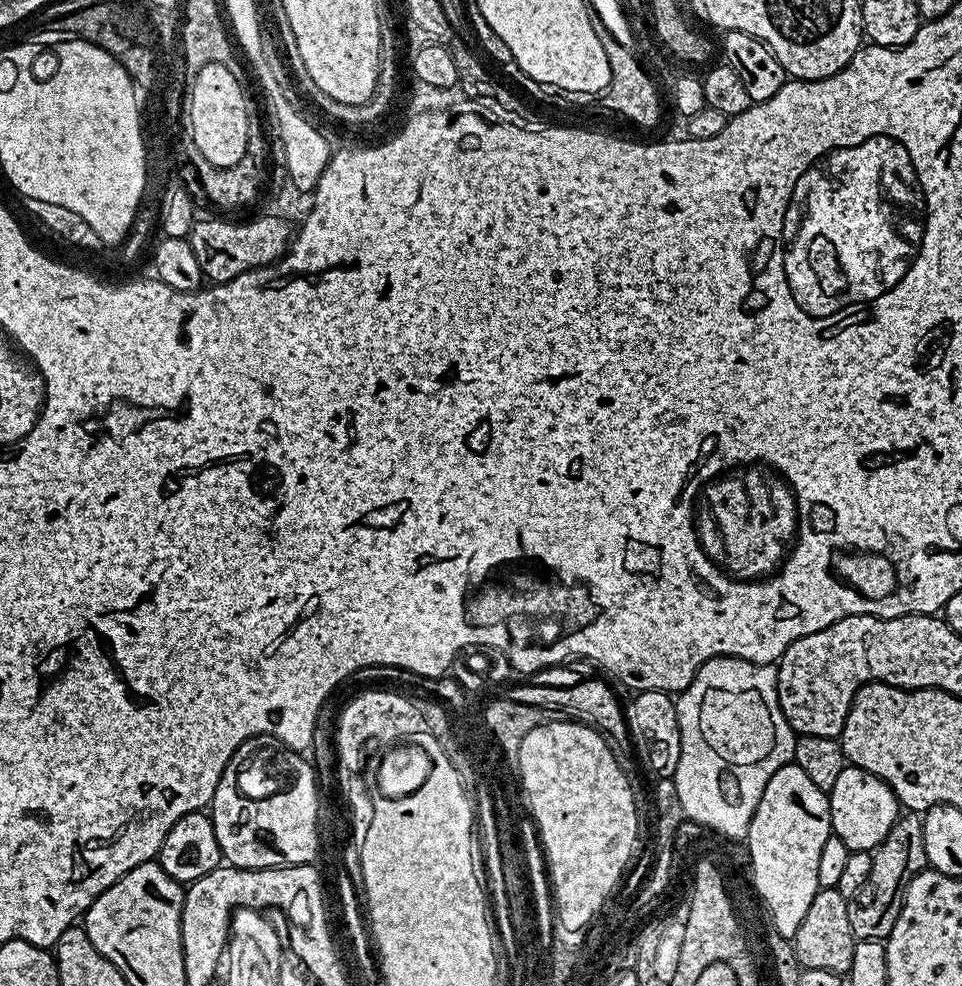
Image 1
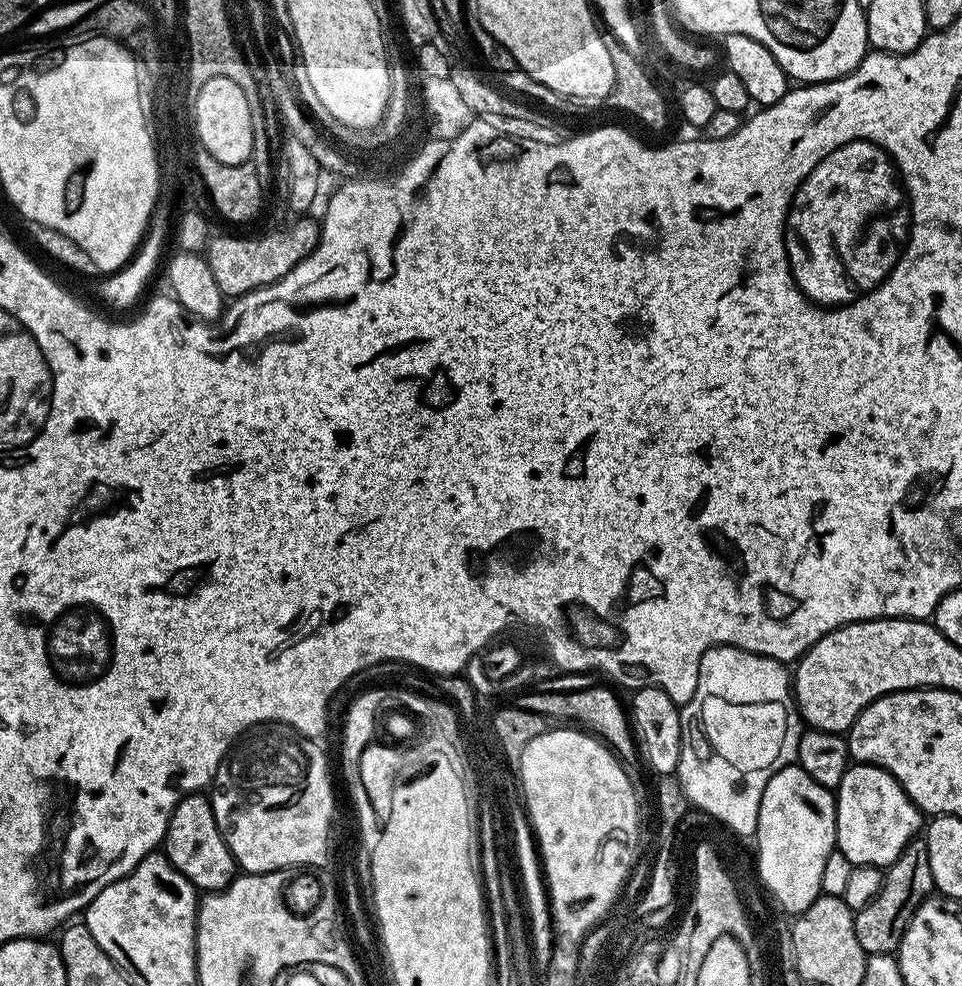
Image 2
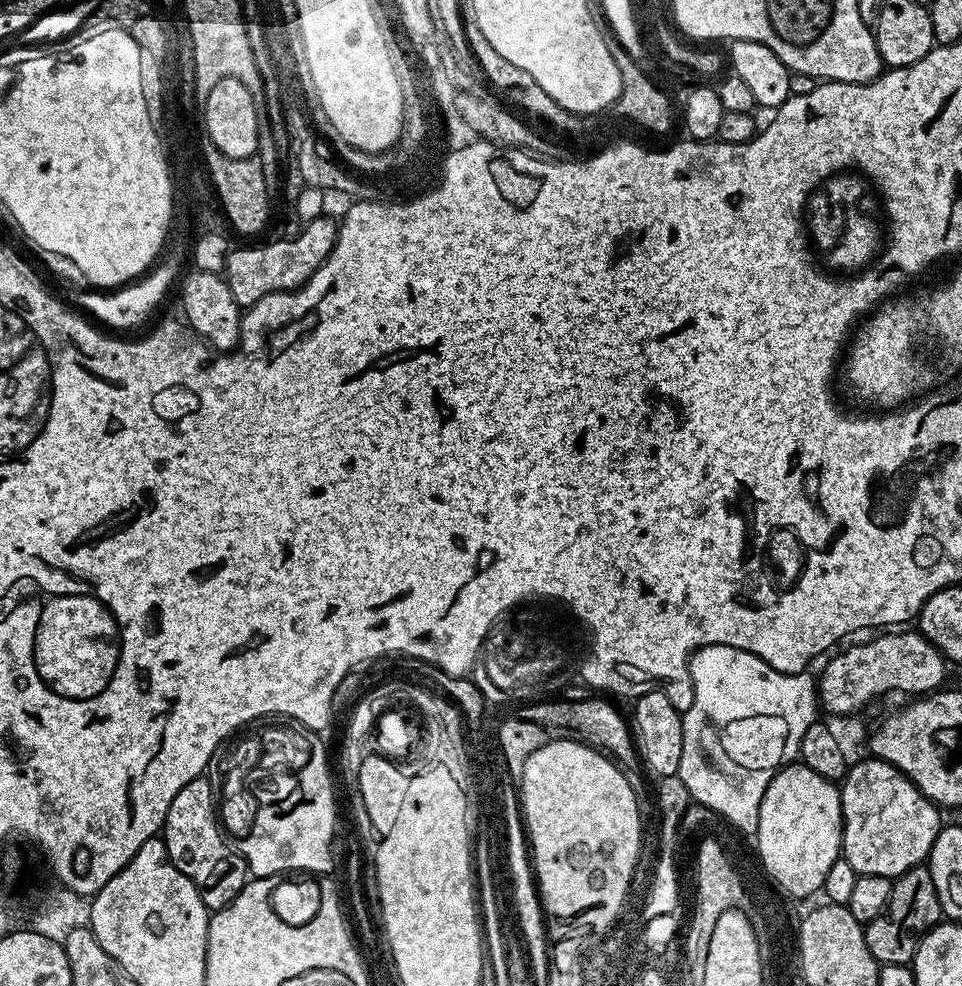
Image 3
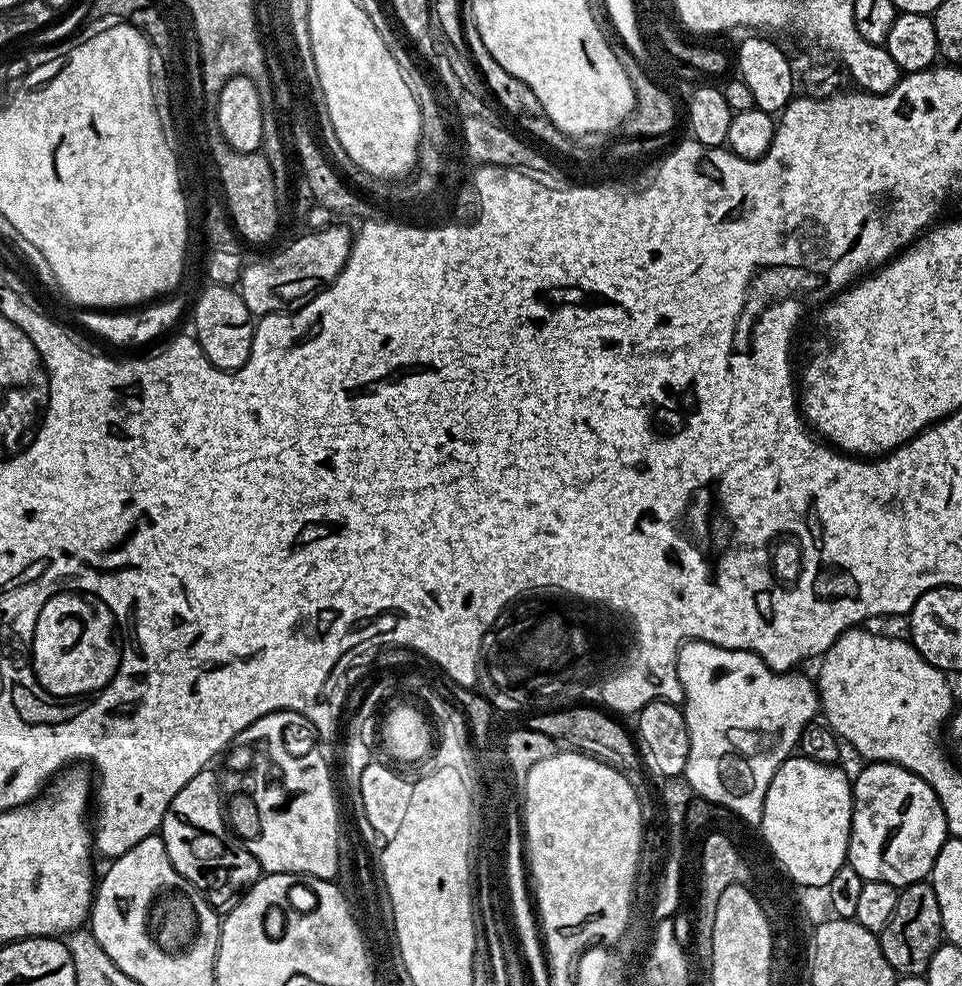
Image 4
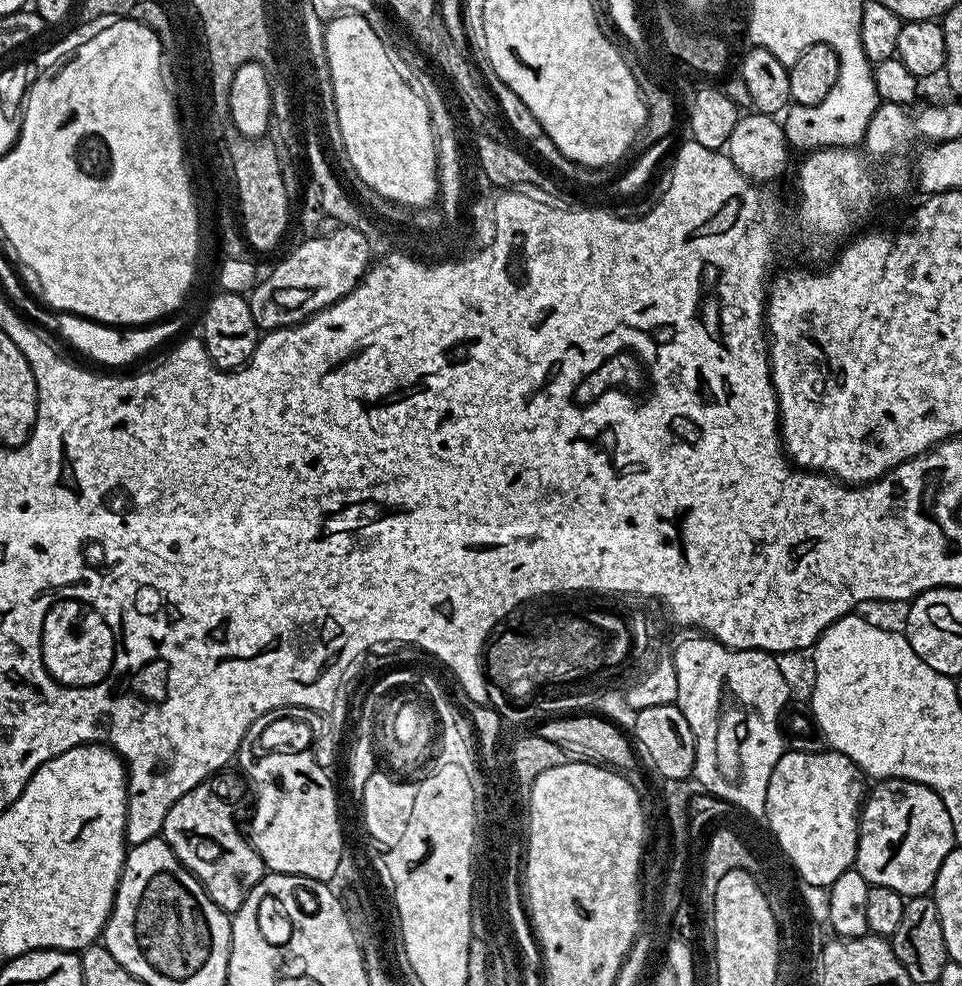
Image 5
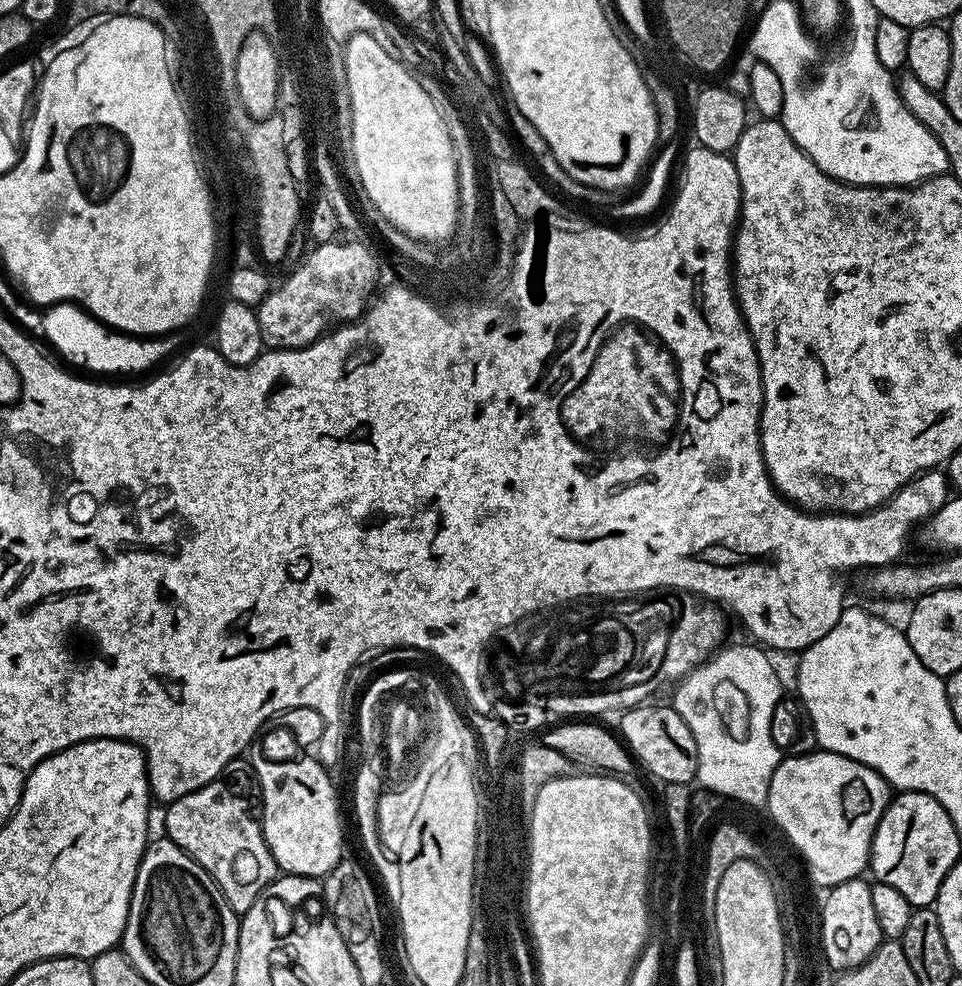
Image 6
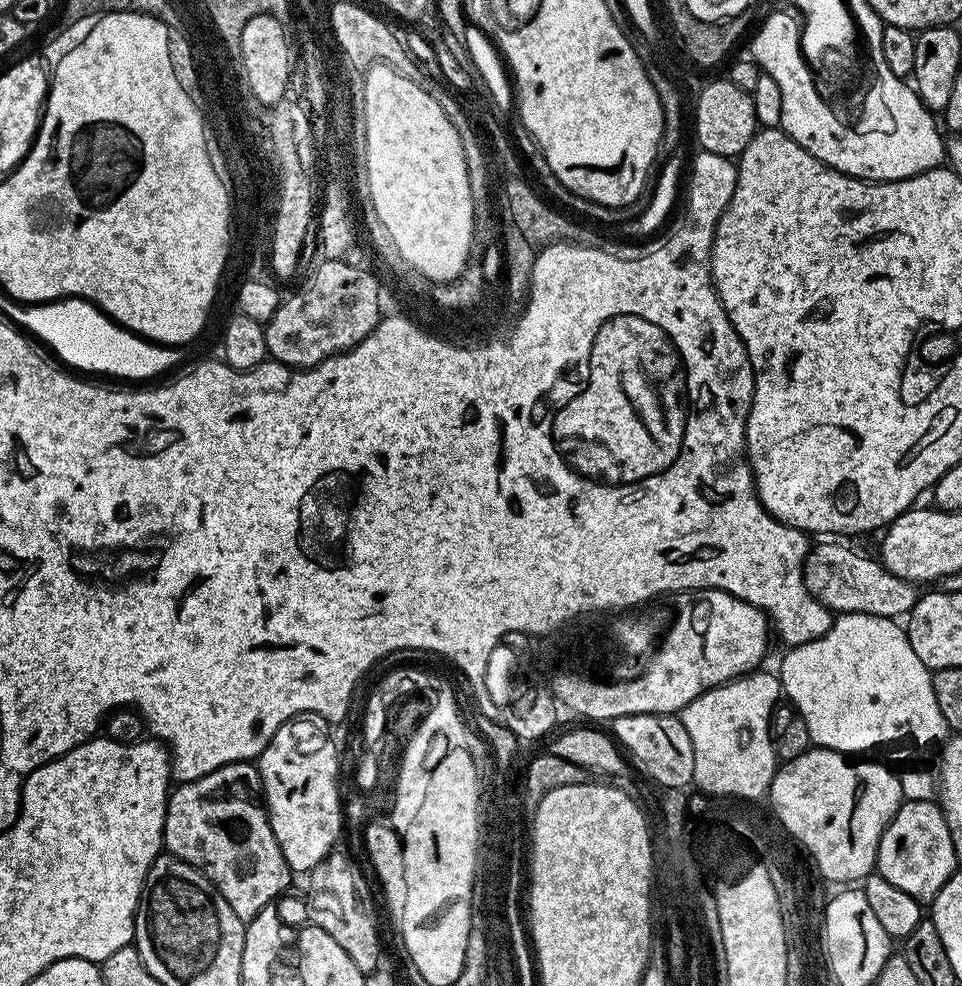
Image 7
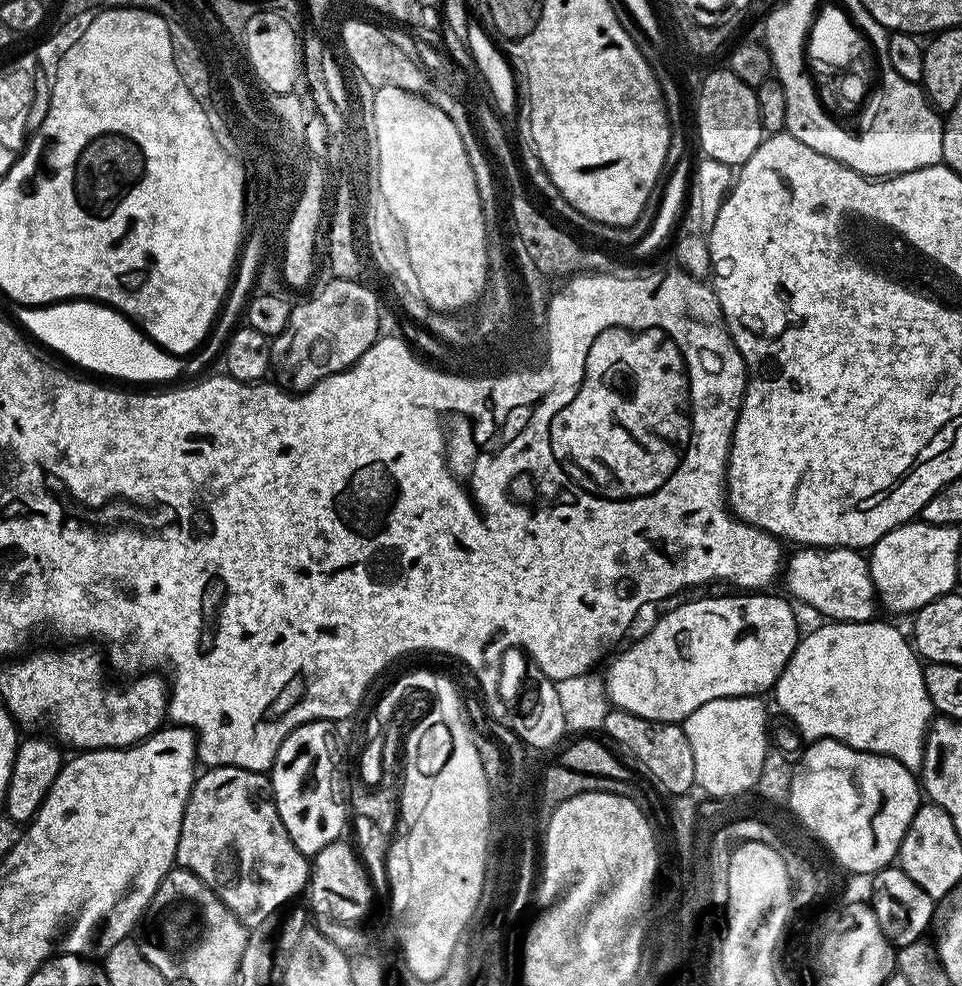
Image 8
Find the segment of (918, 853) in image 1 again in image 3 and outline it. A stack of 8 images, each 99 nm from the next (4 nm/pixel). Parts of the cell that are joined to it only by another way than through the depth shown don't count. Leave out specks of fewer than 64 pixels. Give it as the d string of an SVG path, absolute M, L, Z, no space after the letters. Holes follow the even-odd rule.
M917 866L906 870L892 880L890 902L884 913L864 925L866 946L870 946L870 954L880 965L911 965L914 954L924 937L935 924L941 923L940 899L934 886L934 878L926 866Z

